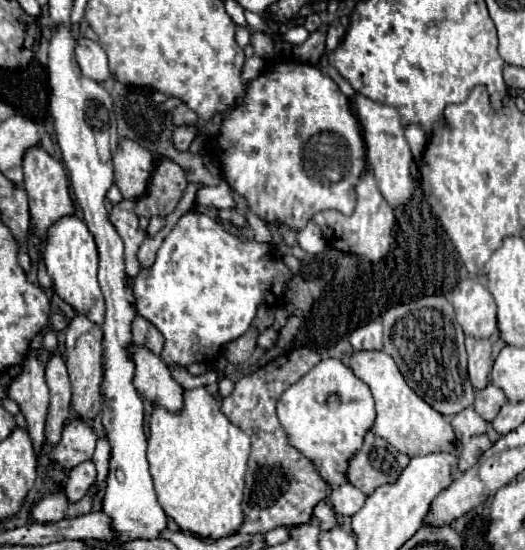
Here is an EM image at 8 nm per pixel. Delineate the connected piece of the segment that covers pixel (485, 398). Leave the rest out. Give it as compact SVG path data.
M488 384L484 390L476 392L476 402L474 402L474 410L486 420L492 422L498 414L498 410L502 408L502 404L506 404L506 394L502 394L502 390L498 390L496 386Z

